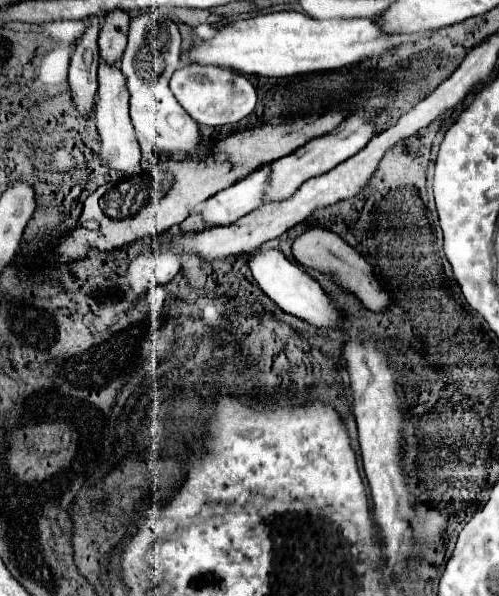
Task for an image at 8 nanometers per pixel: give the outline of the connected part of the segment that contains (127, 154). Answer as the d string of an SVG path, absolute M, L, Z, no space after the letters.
M99 67L99 91L97 91L97 107L95 107L97 131L101 135L101 153L99 157L111 167L115 173L131 173L133 167L139 165L141 149L135 135L135 127L129 117L129 91L119 67Z

